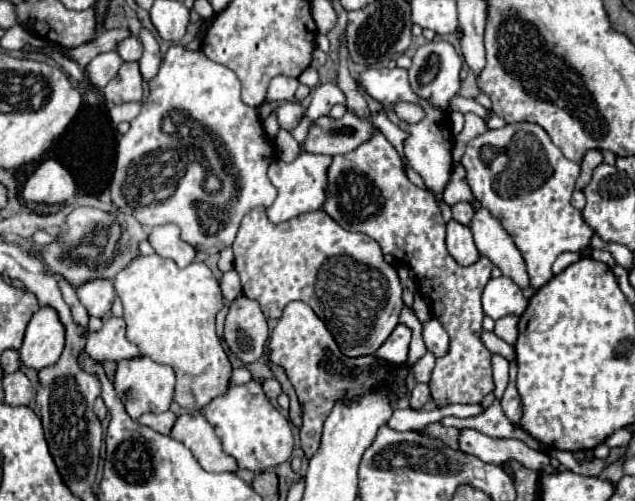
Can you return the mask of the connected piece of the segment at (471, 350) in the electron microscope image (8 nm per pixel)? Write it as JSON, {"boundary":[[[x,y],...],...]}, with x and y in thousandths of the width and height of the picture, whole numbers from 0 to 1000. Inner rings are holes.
{"boundary":[[[592,261],[580,285],[523,317],[507,421],[545,461],[567,461],[595,481],[605,509],[643,525],[655,549],[661,585],[677,593],[683,637],[693,637],[709,669],[709,701],[687,717],[677,756],[677,780],[687,808],[756,804],[765,784],[778,780],[772,733],[775,709],[756,681],[762,637],[756,589],[778,529],[772,517],[756,513],[746,529],[728,533],[709,513],[699,485],[699,437],[687,397],[636,349],[627,301],[598,261]]]}

